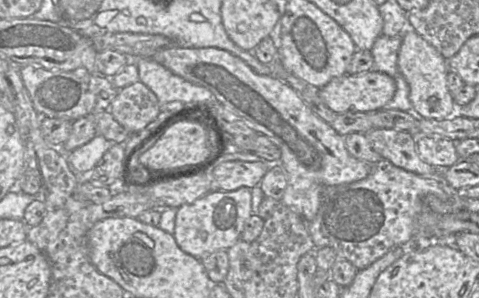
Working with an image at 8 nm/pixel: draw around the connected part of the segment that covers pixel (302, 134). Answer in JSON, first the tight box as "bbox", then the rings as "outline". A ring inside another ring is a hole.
{"bbox":[151,46,372,222],"outline":[[[172,46],[157,51],[151,58],[173,74],[210,90],[217,101],[280,148],[280,165],[287,180],[280,202],[300,214],[306,222],[316,216],[325,187],[357,182],[368,176],[372,164],[351,156],[345,146],[345,136],[319,118],[294,89],[270,75],[257,74],[232,53],[215,47]]]}

